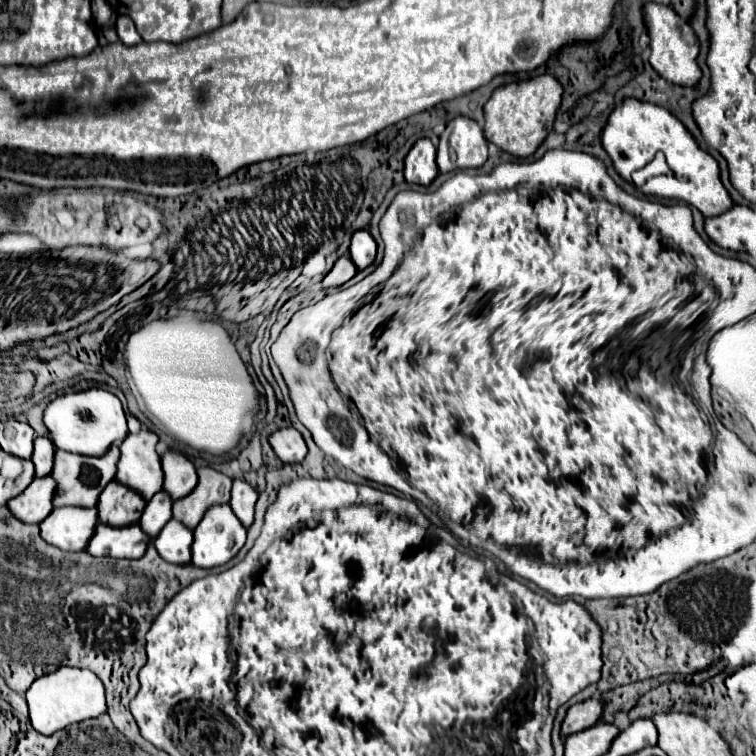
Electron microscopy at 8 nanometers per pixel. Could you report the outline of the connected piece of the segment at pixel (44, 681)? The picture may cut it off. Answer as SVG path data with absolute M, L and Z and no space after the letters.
M61 666L57 672L35 680L31 688L25 692L25 700L29 706L33 728L45 736L63 730L75 722L83 722L107 712L103 682L91 670L69 668L69 666Z

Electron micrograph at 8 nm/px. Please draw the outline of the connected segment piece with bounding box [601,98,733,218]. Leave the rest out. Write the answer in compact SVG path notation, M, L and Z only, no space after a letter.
M635 98L623 100L623 104L611 112L609 122L601 132L601 140L603 140L603 148L613 160L615 170L627 182L631 182L631 172L639 170L641 166L653 160L655 152L661 150L665 154L667 164L675 172L675 176L673 178L651 178L641 188L643 194L685 200L691 206L695 206L705 218L719 216L733 206L729 192L721 184L717 160L705 150L701 150L695 138L689 134L689 130L681 124L681 120L677 120L671 112L667 112L661 106L641 102Z

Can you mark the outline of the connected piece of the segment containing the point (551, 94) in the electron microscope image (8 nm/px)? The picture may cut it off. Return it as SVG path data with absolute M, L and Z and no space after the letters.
M537 76L527 82L505 84L493 92L493 96L483 108L485 138L487 142L495 144L499 150L515 158L527 158L539 148L539 144L551 132L559 104L561 84L553 76Z

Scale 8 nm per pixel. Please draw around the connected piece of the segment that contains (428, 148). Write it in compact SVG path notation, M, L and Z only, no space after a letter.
M421 138L409 150L405 158L405 180L421 186L429 186L439 174L435 164L435 146L429 138Z

